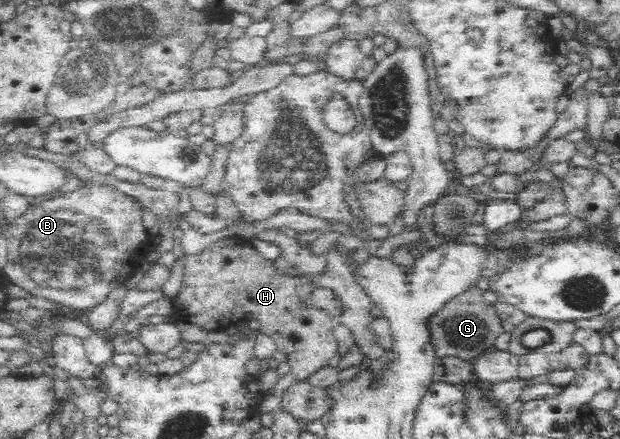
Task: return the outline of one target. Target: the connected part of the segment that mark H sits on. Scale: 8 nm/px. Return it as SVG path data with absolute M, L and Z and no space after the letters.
M237 237L220 239L219 241L216 241L216 243L208 244L202 251L196 252L195 254L186 254L183 257L183 263L184 271L180 291L178 291L177 297L174 300L171 300L175 305L172 314L177 315L181 321L195 323L207 331L220 331L230 325L237 324L243 317L249 316L257 319L260 321L259 329L261 333L271 337L276 344L277 350L287 355L287 363L290 365L291 373L297 382L308 382L308 379L310 379L310 377L312 377L316 371L320 371L322 367L326 367L326 365L330 363L330 359L332 359L332 357L337 354L339 347L338 340L336 340L336 336L334 335L335 318L333 318L333 315L323 310L300 310L300 303L304 301L304 297L306 297L308 293L312 293L312 291L314 291L314 286L301 275L290 277L278 274L273 267L273 262L260 255L258 251L255 250L254 245L248 246L246 243L244 243L244 241L242 241L242 239L237 239Z

